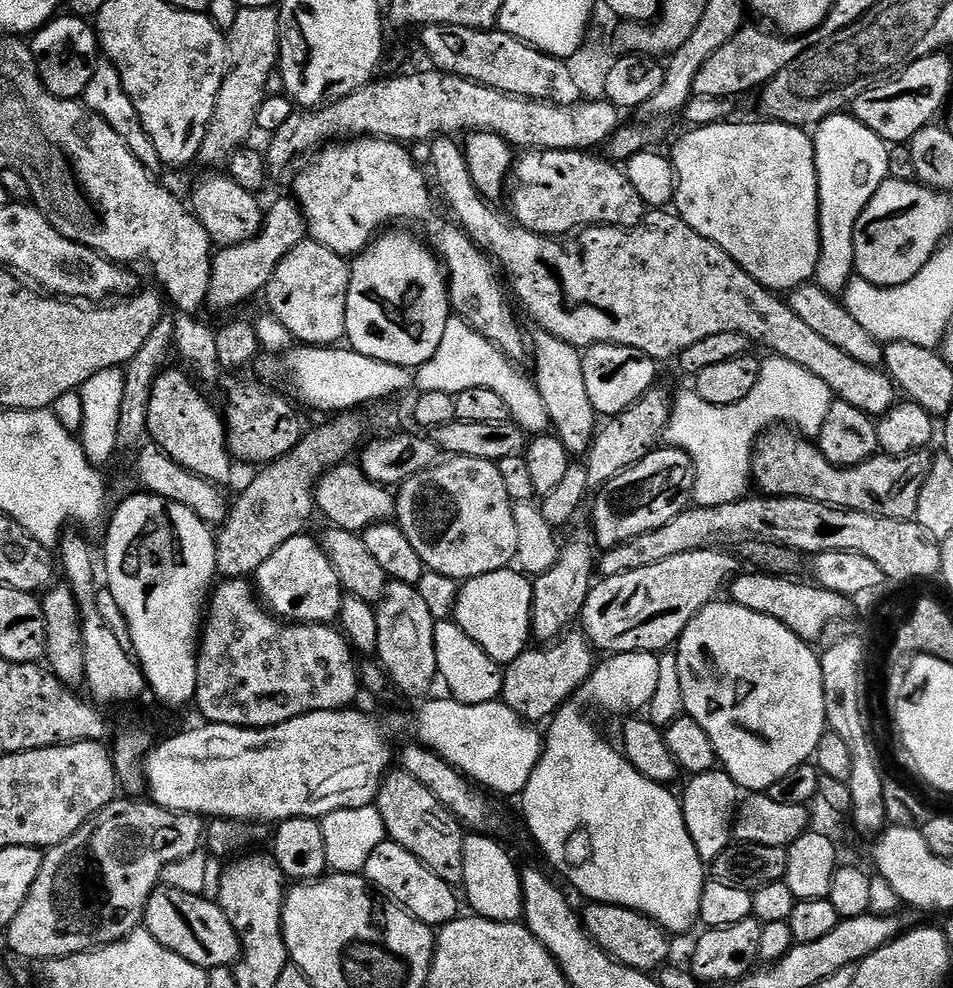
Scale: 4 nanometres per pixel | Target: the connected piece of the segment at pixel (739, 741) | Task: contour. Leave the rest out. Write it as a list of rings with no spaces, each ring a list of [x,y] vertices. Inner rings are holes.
[[[713,602],[686,626],[674,645],[678,682],[682,682],[684,711],[702,730],[716,751],[719,767],[727,772],[740,790],[767,793],[778,778],[794,766],[809,763],[828,728],[826,694],[822,690],[822,666],[815,648],[800,640],[782,622],[731,602]]]

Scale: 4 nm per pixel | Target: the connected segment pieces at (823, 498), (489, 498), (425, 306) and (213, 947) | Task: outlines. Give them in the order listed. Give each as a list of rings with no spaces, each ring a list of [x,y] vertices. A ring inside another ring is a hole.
[[[773,426],[765,430],[760,434],[760,437],[756,439],[756,447],[752,454],[752,475],[751,479],[754,481],[761,493],[770,496],[797,496],[798,498],[810,498],[814,502],[819,504],[830,504],[833,508],[846,508],[850,512],[872,512],[875,516],[885,516],[886,518],[894,518],[895,520],[911,520],[916,515],[918,510],[918,494],[922,490],[924,485],[924,479],[928,477],[928,470],[932,467],[933,457],[929,455],[927,451],[923,452],[911,452],[908,456],[886,456],[883,454],[877,454],[871,456],[866,462],[862,462],[856,468],[839,468],[834,466],[830,462],[826,462],[824,455],[820,453],[819,447],[811,439],[805,438],[800,432],[793,430],[788,426]]]
[[[448,456],[437,462],[433,468],[422,470],[414,474],[414,478],[399,485],[395,497],[395,523],[406,534],[410,546],[418,550],[418,558],[422,558],[427,571],[463,582],[478,578],[482,574],[494,574],[509,567],[516,560],[518,526],[514,526],[514,502],[510,494],[506,494],[506,485],[502,482],[497,461]]]
[[[388,230],[377,236],[369,247],[351,261],[350,286],[346,298],[346,340],[355,352],[366,354],[366,358],[415,370],[434,358],[438,342],[442,342],[442,334],[446,334],[450,319],[448,282],[435,251],[412,233],[415,231],[396,231],[400,230]]]
[[[157,887],[144,911],[145,931],[160,945],[204,971],[231,967],[240,958],[240,939],[226,914],[222,913],[219,903],[205,898],[203,895],[185,893],[174,888]]]

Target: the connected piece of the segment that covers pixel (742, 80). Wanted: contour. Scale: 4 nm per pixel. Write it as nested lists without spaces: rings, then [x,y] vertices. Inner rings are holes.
[[[745,26],[738,34],[734,34],[734,38],[730,38],[730,42],[726,42],[726,46],[722,46],[722,50],[714,50],[698,74],[694,74],[693,96],[727,101],[728,96],[740,96],[743,92],[755,93],[769,84],[781,70],[790,66],[794,58],[804,53],[806,44],[803,39],[768,32]]]

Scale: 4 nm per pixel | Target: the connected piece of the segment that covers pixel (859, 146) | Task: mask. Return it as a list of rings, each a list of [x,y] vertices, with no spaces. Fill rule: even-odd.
[[[851,114],[827,116],[823,122],[815,125],[811,133],[814,146],[814,166],[818,174],[818,218],[820,219],[820,249],[818,250],[818,266],[814,283],[830,295],[839,297],[844,287],[854,278],[856,263],[854,262],[854,230],[858,226],[858,218],[862,218],[862,210],[878,194],[878,186],[882,186],[888,175],[888,149],[870,126],[862,126],[858,118]]]

